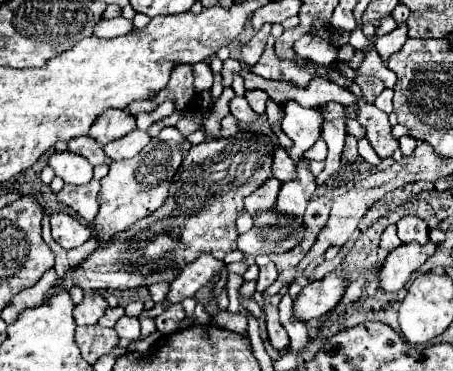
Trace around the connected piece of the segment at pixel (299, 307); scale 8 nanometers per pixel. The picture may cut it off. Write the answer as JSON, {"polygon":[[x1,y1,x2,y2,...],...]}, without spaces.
{"polygon":[[330,272,322,280,316,280,302,288,292,306,292,318,300,322,320,320,324,314,334,310,346,290,344,278,340,272]]}

